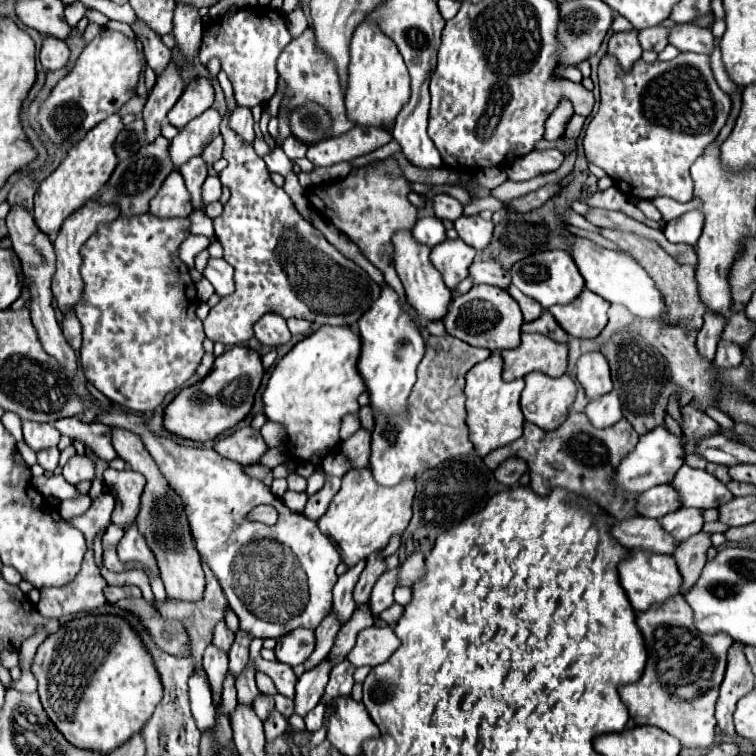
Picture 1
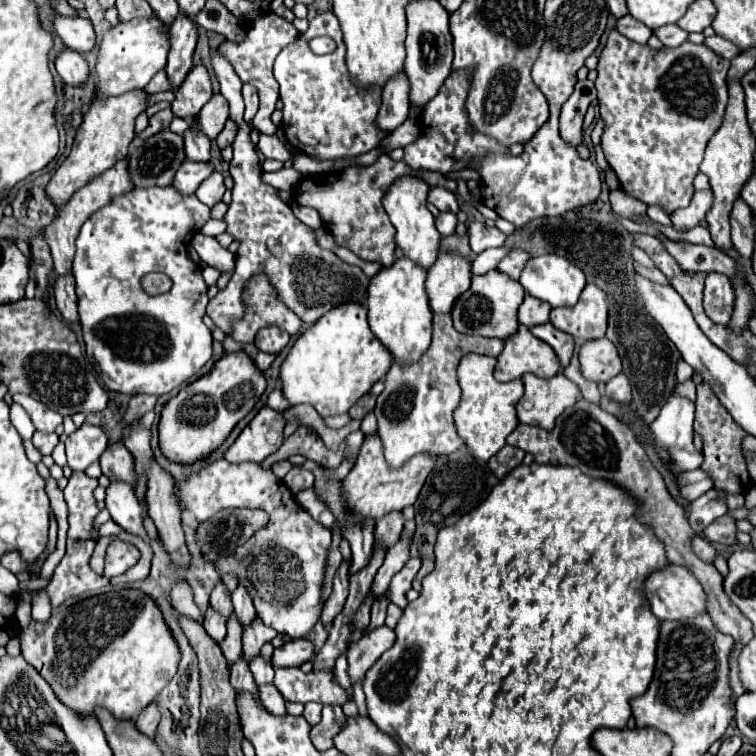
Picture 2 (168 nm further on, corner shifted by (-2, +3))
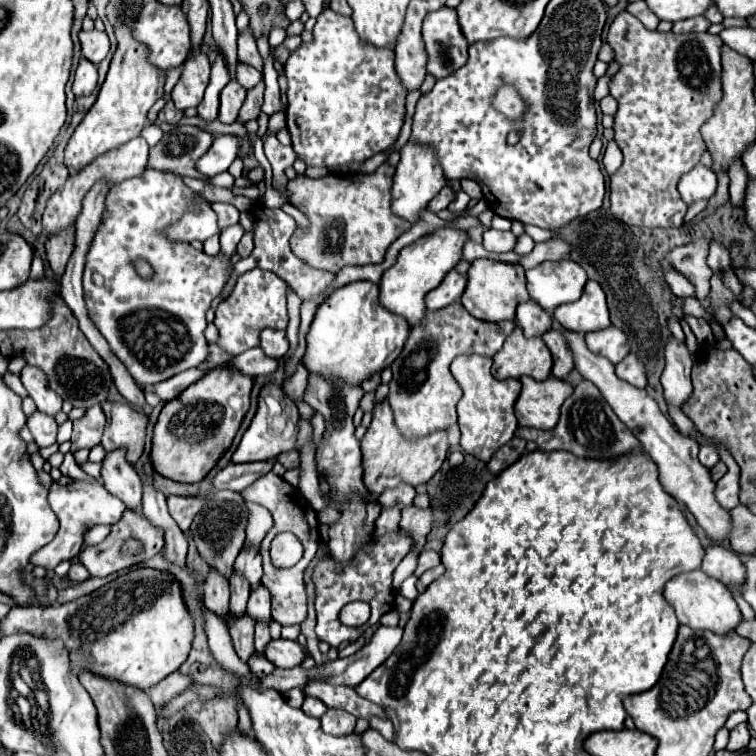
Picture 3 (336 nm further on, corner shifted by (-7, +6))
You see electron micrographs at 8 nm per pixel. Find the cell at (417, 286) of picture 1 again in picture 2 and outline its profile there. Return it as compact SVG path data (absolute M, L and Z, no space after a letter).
M400 178L394 186L390 186L384 198L384 208L390 216L390 222L396 228L396 246L404 252L406 258L416 262L424 270L428 270L432 262L438 258L440 240L442 240L442 236L434 226L434 216L426 208L428 190L430 186L426 182L418 182L418 178Z

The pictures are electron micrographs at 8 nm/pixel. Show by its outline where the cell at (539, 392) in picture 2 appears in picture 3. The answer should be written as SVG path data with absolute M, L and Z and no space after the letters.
M521 377L519 381L521 393L515 401L519 427L553 429L559 421L559 409L567 395L573 391L573 385L555 377L547 377L545 381Z

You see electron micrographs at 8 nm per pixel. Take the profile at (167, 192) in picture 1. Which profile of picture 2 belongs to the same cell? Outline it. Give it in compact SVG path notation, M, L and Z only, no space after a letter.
M184 162L178 168L172 186L184 196L192 196L198 190L198 186L202 184L202 180L206 180L210 174L212 174L210 164L202 166L202 164L196 164L196 162Z

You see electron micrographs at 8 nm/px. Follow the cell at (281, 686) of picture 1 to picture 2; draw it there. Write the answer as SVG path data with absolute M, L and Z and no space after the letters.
M276 668L274 686L288 702L320 702L342 706L348 700L346 690L334 682L332 672L304 674L300 668Z

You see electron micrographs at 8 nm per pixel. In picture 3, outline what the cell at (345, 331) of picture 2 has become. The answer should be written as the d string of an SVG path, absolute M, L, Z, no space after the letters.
M355 281L335 289L315 313L307 333L307 371L323 377L337 377L347 383L361 383L363 379L381 373L401 353L409 335L405 317L393 315L379 303L379 285L371 281Z

